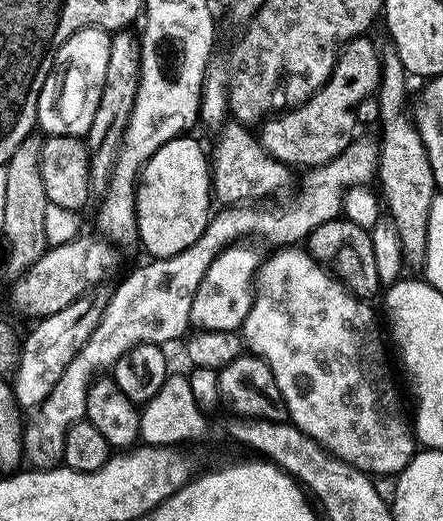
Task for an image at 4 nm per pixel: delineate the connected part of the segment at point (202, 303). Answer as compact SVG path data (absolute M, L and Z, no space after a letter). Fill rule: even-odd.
M234 243L222 249L214 261L207 267L198 289L193 293L190 307L190 322L198 330L227 331L240 330L250 309L254 308L255 274L263 264L260 257L249 243Z

